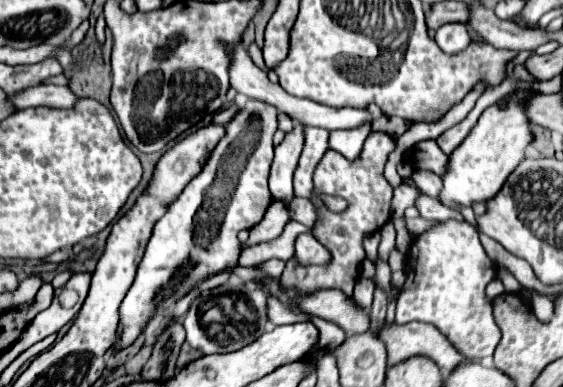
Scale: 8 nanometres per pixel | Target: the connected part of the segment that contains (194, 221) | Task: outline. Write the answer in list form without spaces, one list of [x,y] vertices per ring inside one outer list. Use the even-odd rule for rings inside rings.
[[[248,100],[234,114],[234,118],[224,126],[226,134],[210,152],[202,172],[188,182],[188,186],[182,190],[178,200],[170,204],[168,212],[154,224],[152,238],[146,246],[146,254],[136,272],[136,280],[120,306],[120,328],[124,330],[124,334],[122,334],[122,340],[116,342],[116,346],[124,348],[132,344],[136,336],[142,332],[142,328],[154,316],[158,304],[176,302],[178,298],[186,296],[198,282],[206,280],[210,274],[220,272],[226,266],[236,266],[240,256],[240,240],[236,238],[236,234],[244,228],[254,228],[262,220],[270,204],[268,172],[274,158],[272,136],[276,132],[276,114],[278,110],[268,102]]]

